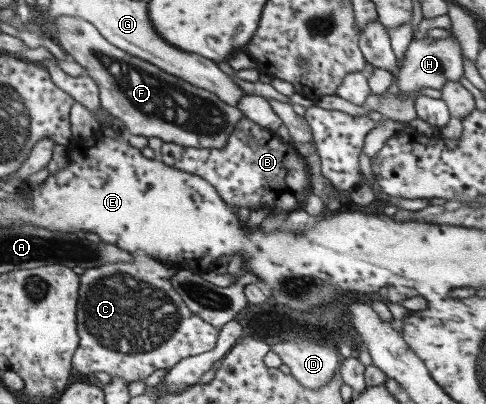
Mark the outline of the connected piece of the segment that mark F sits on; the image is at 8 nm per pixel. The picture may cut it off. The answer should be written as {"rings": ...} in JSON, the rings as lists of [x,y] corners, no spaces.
{"rings":[[[56,16],[50,20],[50,23],[54,23],[58,32],[55,41],[62,44],[69,56],[84,67],[88,75],[97,83],[101,107],[111,116],[124,122],[127,127],[126,136],[159,137],[165,143],[175,143],[184,147],[218,149],[226,145],[227,139],[236,129],[238,121],[244,119],[244,114],[238,107],[223,103],[214,92],[196,87],[175,75],[166,73],[154,64],[110,44],[96,30],[96,27],[85,19],[76,16]]]}

